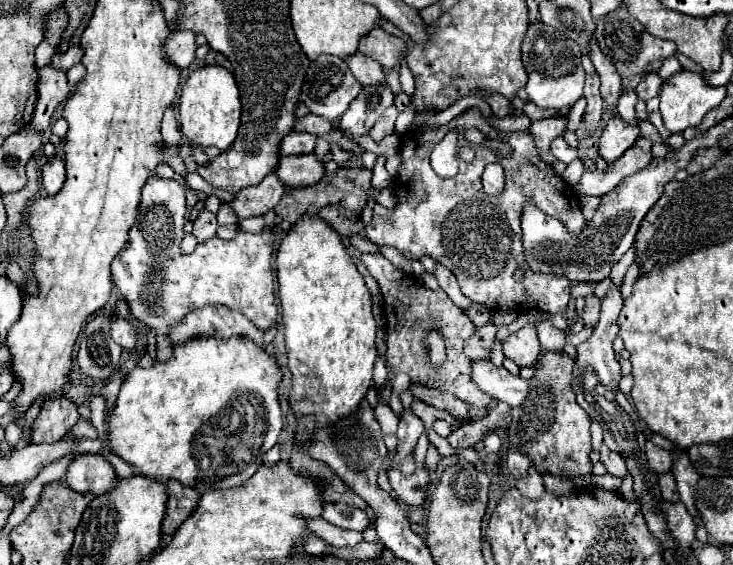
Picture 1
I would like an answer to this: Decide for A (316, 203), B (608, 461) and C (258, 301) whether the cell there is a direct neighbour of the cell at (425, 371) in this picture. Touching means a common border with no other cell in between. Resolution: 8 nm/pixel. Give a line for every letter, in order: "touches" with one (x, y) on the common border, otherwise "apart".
A: apart
B: apart
C: apart

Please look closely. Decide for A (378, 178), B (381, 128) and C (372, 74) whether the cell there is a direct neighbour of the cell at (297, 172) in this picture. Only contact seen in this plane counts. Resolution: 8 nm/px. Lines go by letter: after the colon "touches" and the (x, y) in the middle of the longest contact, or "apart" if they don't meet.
A: apart
B: apart
C: apart

